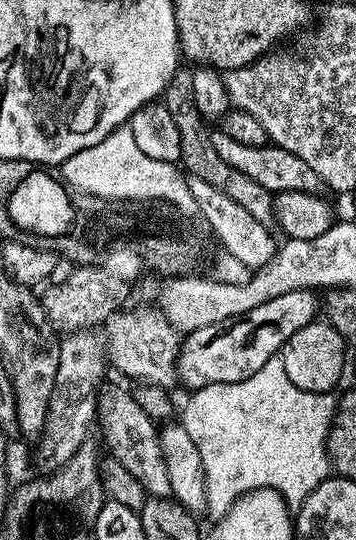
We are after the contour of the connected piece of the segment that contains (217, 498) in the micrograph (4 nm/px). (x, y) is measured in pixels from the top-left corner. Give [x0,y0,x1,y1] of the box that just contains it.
[182,365,338,520]

